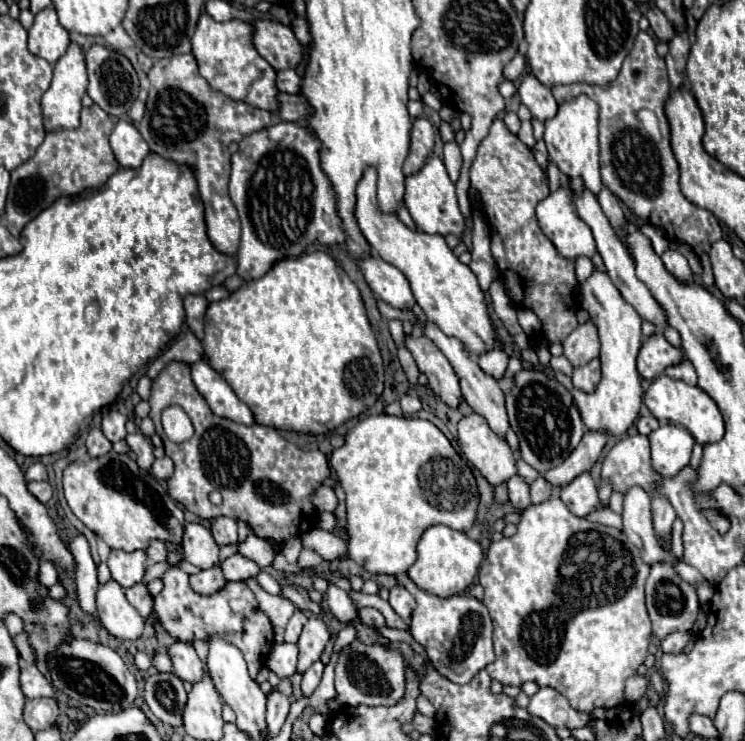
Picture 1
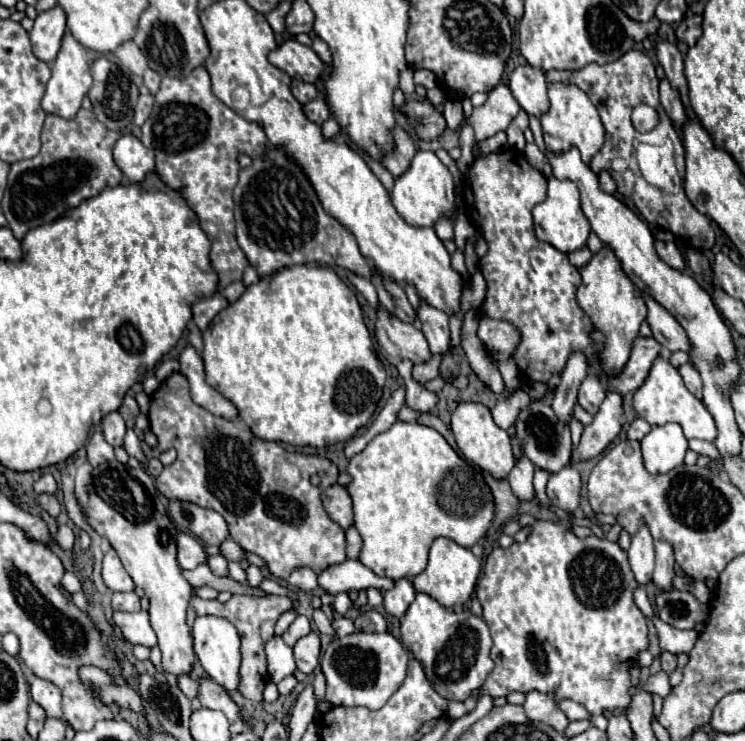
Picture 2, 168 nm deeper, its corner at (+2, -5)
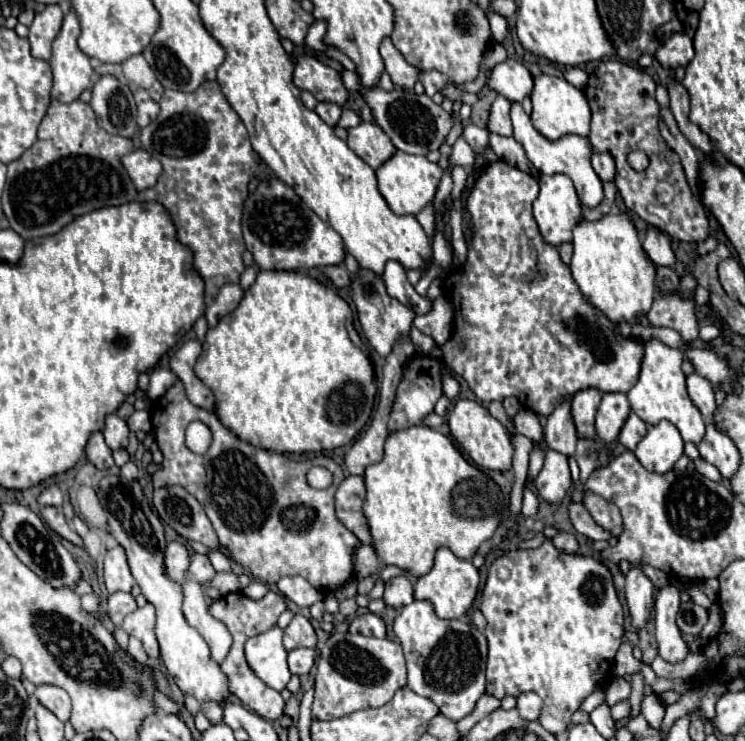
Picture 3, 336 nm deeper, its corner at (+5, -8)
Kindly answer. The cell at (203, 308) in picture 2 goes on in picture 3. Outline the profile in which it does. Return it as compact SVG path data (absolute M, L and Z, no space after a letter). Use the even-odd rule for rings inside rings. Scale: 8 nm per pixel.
M224 284L224 288L220 288L218 296L214 298L214 302L206 308L208 326L210 326L210 328L216 326L218 320L220 320L224 314L232 312L232 310L238 306L238 302L242 300L242 296L244 296L244 292L240 290L238 284Z

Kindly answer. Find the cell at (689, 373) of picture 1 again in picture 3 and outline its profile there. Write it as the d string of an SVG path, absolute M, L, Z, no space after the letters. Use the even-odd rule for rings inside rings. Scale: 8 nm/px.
M696 372L690 374L686 378L686 386L688 386L688 394L692 398L692 402L696 404L696 408L702 412L704 420L714 420L714 410L716 410L716 404L714 404L714 390L710 386L710 382L702 376L698 376Z

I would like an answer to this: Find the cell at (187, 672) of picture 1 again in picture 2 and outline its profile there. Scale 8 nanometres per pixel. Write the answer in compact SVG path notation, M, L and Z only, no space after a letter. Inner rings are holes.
M203 679L199 687L201 687L201 697L199 699L201 699L201 705L203 707L223 711L231 723L235 723L237 717L241 717L241 707L213 679Z

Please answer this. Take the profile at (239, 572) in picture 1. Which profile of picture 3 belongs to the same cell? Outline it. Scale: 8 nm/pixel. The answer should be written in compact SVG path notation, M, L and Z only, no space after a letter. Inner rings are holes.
M192 554L192 560L190 560L190 572L192 572L194 580L200 582L200 584L204 584L206 580L210 580L210 578L216 574L216 570L212 568L208 556L204 556L204 554Z

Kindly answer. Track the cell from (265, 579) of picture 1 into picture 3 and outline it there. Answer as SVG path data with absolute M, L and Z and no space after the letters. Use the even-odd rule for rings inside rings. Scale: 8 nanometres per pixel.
M210 552L208 558L210 558L210 562L212 562L212 566L214 566L216 572L230 572L230 570L232 570L232 568L230 568L230 560L228 560L224 554L220 554L220 552Z

